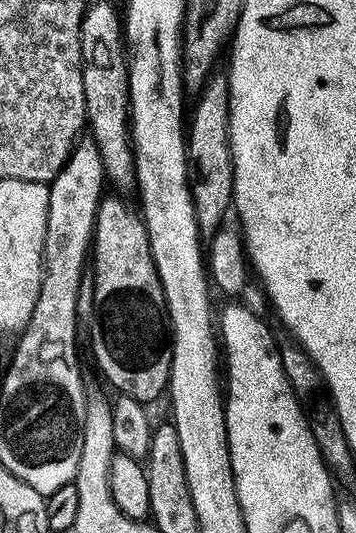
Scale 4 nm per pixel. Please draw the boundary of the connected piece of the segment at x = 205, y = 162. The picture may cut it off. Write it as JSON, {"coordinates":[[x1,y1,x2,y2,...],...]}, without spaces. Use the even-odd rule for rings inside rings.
{"coordinates":[[210,76,200,90,201,98,193,111,193,122,187,125,187,144,185,159,189,166,189,190,193,196,197,232,202,238,212,239,217,236,225,216,230,216,233,209,233,148,229,145,229,79,228,76]]}

